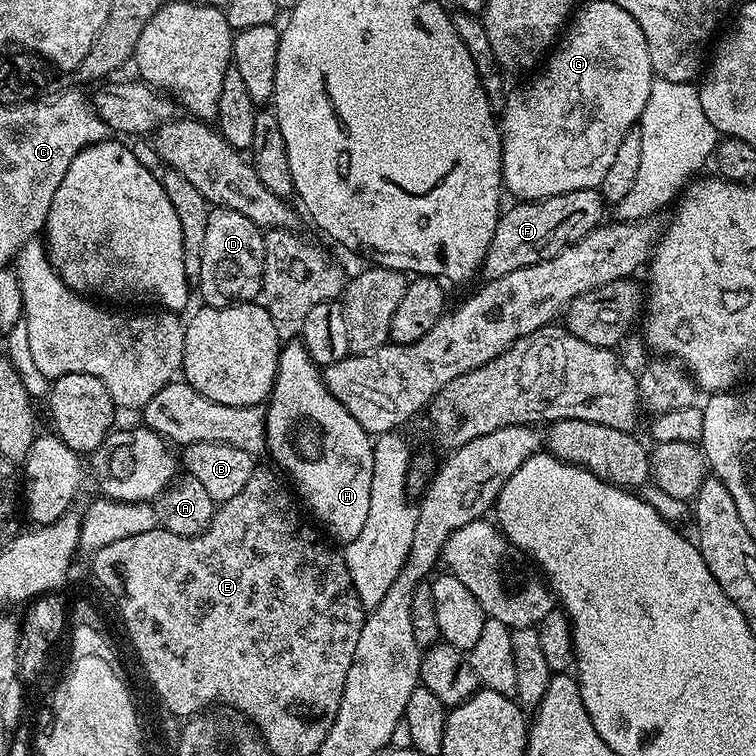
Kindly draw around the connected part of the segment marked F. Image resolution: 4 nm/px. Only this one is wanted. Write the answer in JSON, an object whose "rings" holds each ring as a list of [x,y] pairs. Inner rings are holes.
{"rings":[[[599,188],[570,190],[566,194],[554,194],[545,200],[529,200],[513,203],[513,208],[501,211],[494,238],[486,250],[486,258],[480,265],[479,275],[485,281],[506,278],[506,274],[538,262],[554,258],[571,244],[577,244],[586,234],[590,234],[605,223],[606,201]]]}

